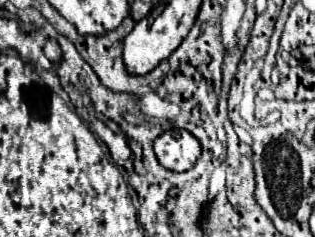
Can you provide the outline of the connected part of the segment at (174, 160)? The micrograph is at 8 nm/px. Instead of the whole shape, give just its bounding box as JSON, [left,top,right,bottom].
[154,129,202,171]

